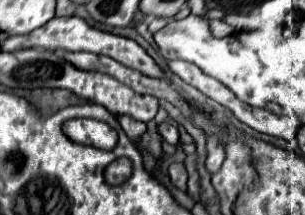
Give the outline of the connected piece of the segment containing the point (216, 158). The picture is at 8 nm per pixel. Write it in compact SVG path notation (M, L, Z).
M207 137L207 169L209 169L209 173L215 173L221 167L223 157L225 157L225 151L223 151L221 143L215 137Z

